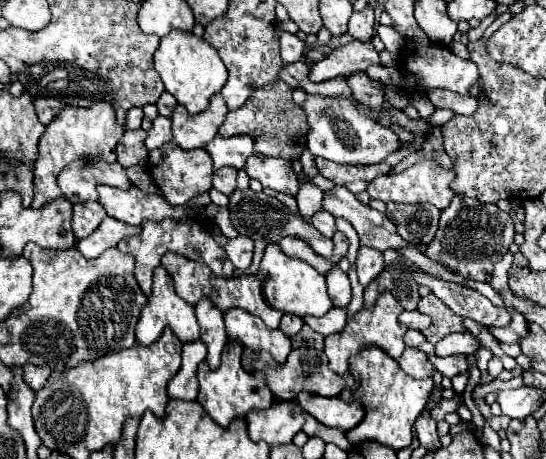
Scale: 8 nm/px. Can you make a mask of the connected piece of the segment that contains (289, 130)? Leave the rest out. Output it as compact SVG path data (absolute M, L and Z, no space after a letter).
M283 80L267 84L239 108L239 110L229 110L225 122L219 128L219 134L223 138L247 134L255 140L255 150L263 152L265 156L275 156L275 158L285 158L285 160L299 160L301 152L305 150L305 138L307 138L307 118L305 112L293 102L291 98L291 86L287 86Z

